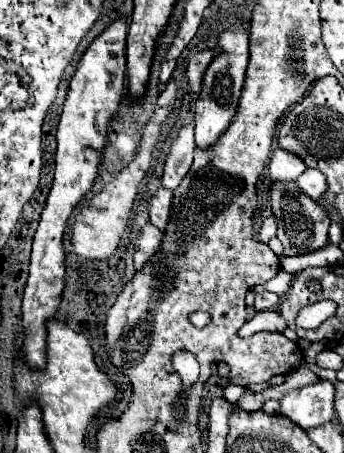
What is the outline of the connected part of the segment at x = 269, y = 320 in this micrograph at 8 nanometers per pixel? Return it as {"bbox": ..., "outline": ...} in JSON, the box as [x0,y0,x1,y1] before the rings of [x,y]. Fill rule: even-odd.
{"bbox":[240,310,288,336],"outline":[[[272,310],[272,312],[256,312],[256,316],[252,320],[248,320],[242,328],[240,328],[240,336],[252,336],[256,332],[268,330],[268,332],[284,332],[288,328],[286,320],[280,316],[280,312]]]}

